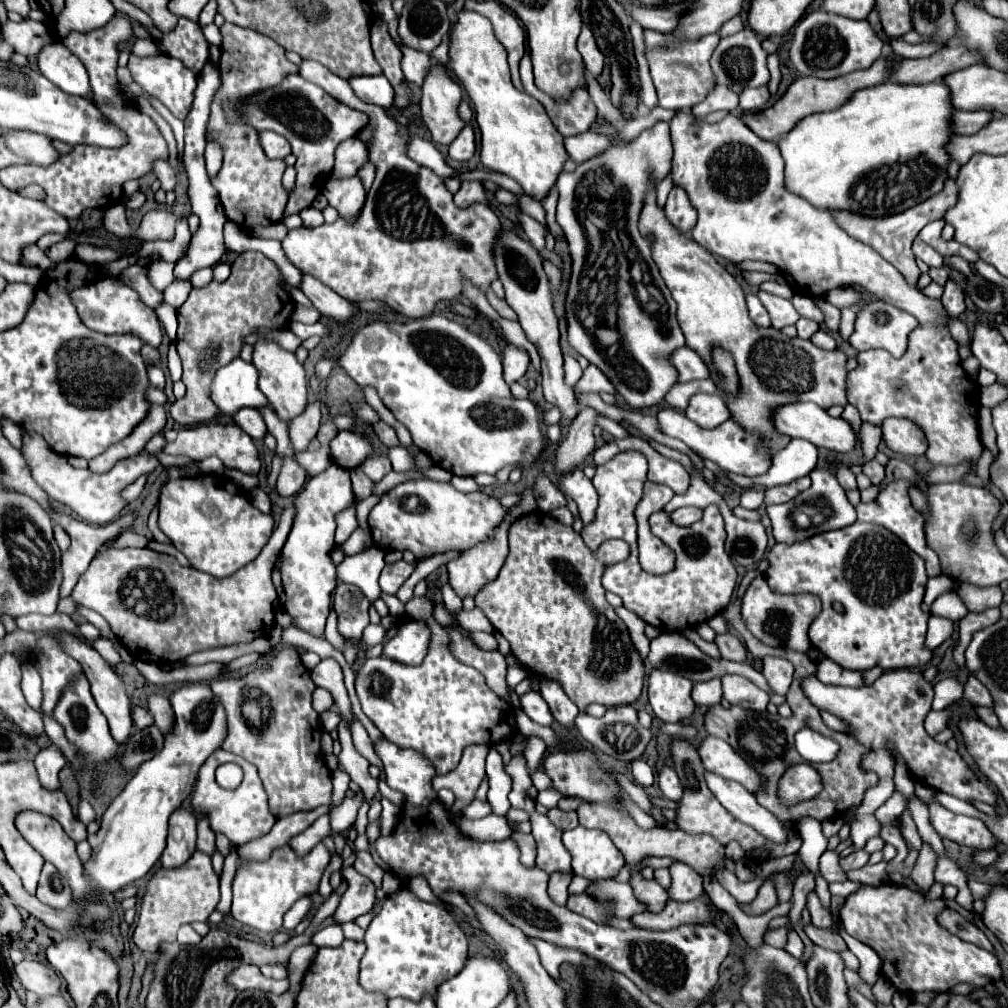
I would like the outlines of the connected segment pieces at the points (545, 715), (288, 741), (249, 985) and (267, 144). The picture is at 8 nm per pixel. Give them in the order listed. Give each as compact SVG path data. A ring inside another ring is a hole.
M528 691L520 697L520 705L522 705L522 711L534 721L534 723L540 723L540 725L550 725L552 723L552 713L550 713L550 707L546 705L546 701L542 699L542 695L534 693L534 691Z
M284 647L274 659L268 661L266 669L256 669L238 679L216 679L212 689L220 697L228 715L228 737L224 739L222 749L256 765L268 793L270 813L276 819L330 803L332 779L320 747L322 727L310 699L316 685L312 683L310 671L302 665L300 653L294 647ZM250 689L260 689L268 699L268 717L258 727L248 725L242 717L244 691Z
M256 965L238 967L236 971L232 971L232 975L228 977L228 981L232 985L236 985L238 991L244 991L244 989L262 989L262 991L274 991L276 995L286 993L288 987L290 987L288 979L274 981L274 979L264 977Z
M262 131L260 133L260 145L270 159L284 159L290 153L290 143L274 131Z

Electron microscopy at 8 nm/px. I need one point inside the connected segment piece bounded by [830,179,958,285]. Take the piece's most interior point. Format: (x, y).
(892, 236)

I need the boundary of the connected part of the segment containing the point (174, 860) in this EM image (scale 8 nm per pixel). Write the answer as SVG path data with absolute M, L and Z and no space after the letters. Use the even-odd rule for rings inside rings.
M176 809L170 815L168 845L160 857L162 867L174 869L186 863L196 851L196 815L188 809Z

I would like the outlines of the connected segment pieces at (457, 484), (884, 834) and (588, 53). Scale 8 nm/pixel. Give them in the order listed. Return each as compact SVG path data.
M453 475L450 483L452 483L452 486L455 489L464 493L474 492L479 489L479 486L476 484L472 477L459 477Z
M884 825L882 831L880 831L880 837L882 837L886 843L890 843L890 845L896 847L898 857L900 857L902 863L904 863L904 859L908 857L908 845L906 845L906 841L904 841L900 829L894 827L894 825Z
M586 25L582 27L582 31L580 31L580 35L578 35L578 51L580 51L582 59L584 59L586 69L588 69L594 77L598 77L598 75L602 73L602 67L604 67L604 55L600 53L600 49L598 49L598 45L596 45L596 41L594 41L592 31L590 31Z

